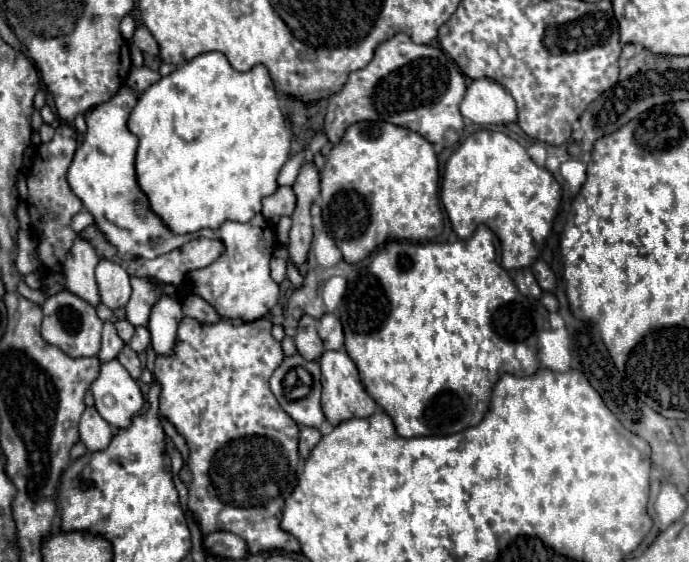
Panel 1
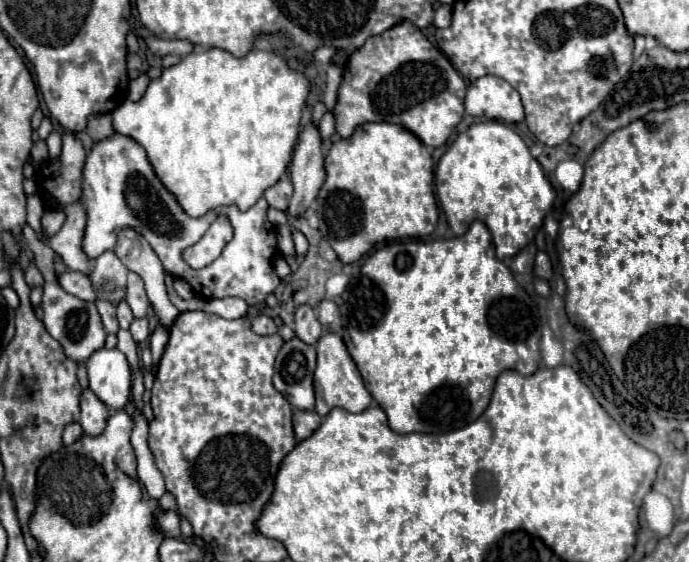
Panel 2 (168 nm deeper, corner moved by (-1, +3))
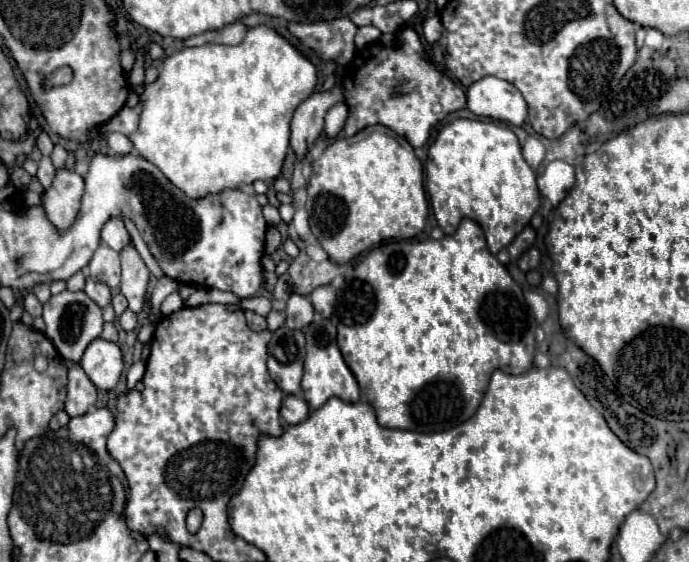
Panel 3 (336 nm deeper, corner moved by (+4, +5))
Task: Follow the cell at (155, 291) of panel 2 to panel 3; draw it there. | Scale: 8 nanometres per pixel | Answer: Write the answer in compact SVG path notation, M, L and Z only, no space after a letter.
M119 217L109 219L105 223L105 227L101 231L101 239L103 239L103 243L107 243L115 251L121 251L121 249L125 249L125 245L131 245L131 237L125 229L123 219L119 219Z

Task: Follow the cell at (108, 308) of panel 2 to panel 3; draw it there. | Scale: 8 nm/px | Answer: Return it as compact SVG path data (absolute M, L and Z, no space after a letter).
M87 279L87 285L85 285L85 293L101 307L105 309L109 303L111 303L111 289L103 283L95 283L93 279Z

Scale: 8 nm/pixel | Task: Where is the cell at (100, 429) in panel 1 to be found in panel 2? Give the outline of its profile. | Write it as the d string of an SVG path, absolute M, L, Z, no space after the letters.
M84 389L80 395L80 411L82 411L80 425L82 425L84 433L100 435L110 411L90 389Z

